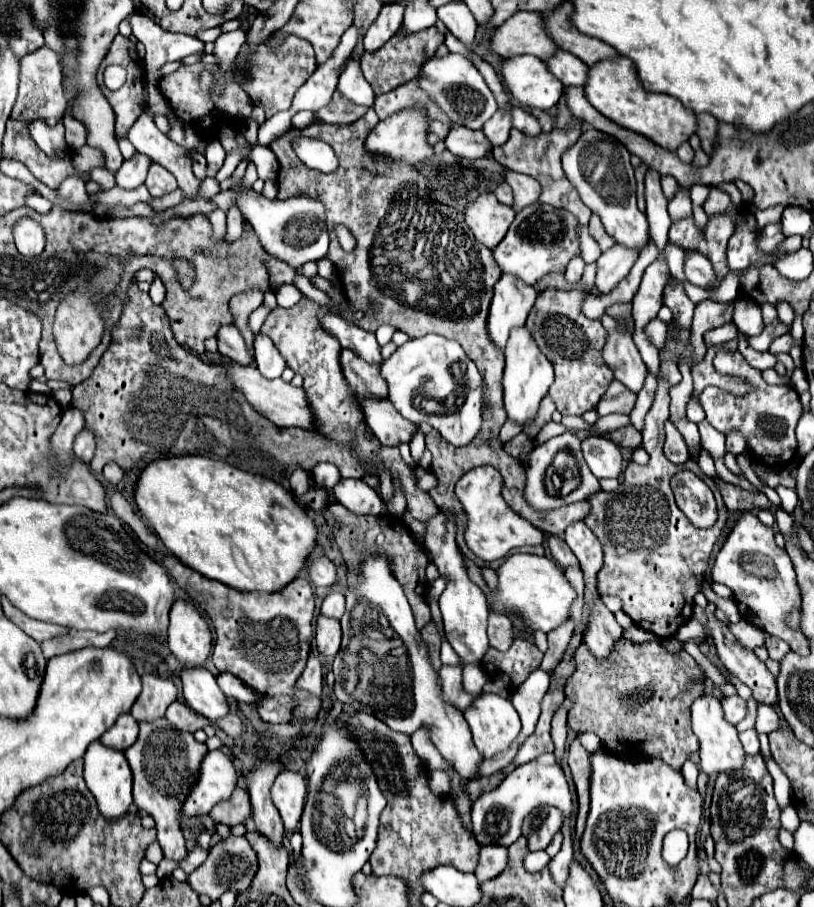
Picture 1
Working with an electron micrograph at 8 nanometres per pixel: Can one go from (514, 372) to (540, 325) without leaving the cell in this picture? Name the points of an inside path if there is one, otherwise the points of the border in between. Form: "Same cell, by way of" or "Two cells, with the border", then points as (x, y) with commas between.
Two cells, with the border (525, 326), (531, 332), (531, 337), (534, 337), (534, 340), (538, 343), (539, 349), (542, 350), (551, 363)

